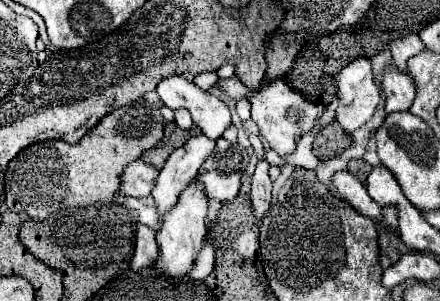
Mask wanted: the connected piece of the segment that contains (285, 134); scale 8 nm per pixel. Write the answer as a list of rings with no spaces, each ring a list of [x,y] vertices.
[[[228,78],[228,80],[222,80],[218,82],[218,86],[234,100],[240,100],[240,98],[248,98],[252,102],[252,120],[260,126],[260,132],[262,136],[268,140],[270,148],[276,150],[280,156],[286,156],[286,154],[292,154],[296,150],[296,142],[312,132],[312,128],[316,126],[318,118],[322,116],[324,112],[324,106],[322,104],[314,104],[314,102],[308,102],[304,96],[300,96],[298,92],[294,92],[284,80],[276,80],[268,86],[262,86],[260,90],[256,92],[250,92],[246,90],[244,84],[240,84],[238,78]]]

